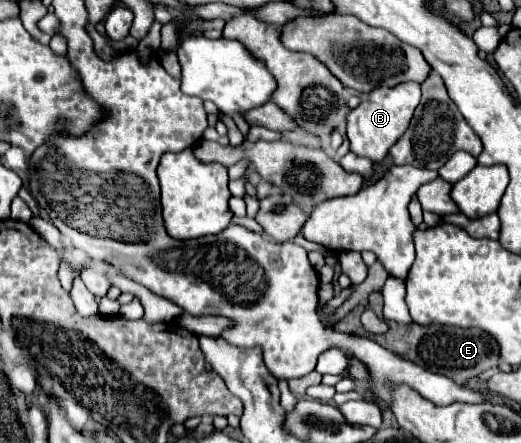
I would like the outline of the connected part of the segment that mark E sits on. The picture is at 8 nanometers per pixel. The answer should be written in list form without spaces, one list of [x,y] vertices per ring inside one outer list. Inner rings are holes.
[[[391,323],[391,329],[381,335],[381,345],[389,351],[397,349],[397,353],[409,361],[415,361],[419,365],[425,363],[425,369],[437,369],[437,373],[457,381],[459,385],[465,385],[469,379],[479,377],[483,371],[491,367],[501,365],[499,357],[499,345],[497,341],[481,331],[481,329],[463,329],[463,327],[449,327],[449,325],[403,325],[403,323]]]

